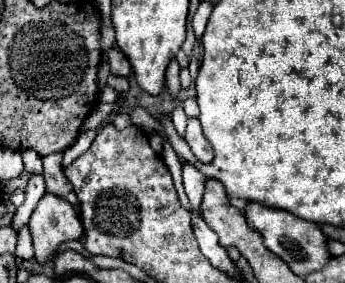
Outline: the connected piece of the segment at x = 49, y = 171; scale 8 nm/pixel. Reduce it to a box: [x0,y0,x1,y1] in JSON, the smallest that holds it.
[43,154,79,212]

